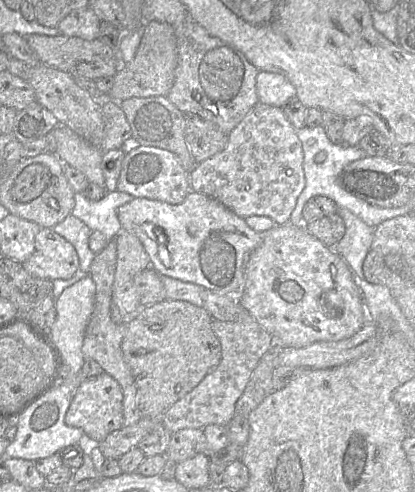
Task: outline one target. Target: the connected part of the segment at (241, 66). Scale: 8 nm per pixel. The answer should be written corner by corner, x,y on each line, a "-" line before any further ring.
188,18
187,20
173,27
177,41
177,67
175,69
174,84
167,95
168,99
185,115
197,115
203,119
212,121
228,135
227,146
223,151
200,163
196,163
196,165
192,168
190,171
191,190
218,200
228,209
244,219
251,215
261,215
271,218
278,225
290,222
290,216
295,208
297,198
305,187
305,176
303,169
304,154
302,144
296,134
297,129
295,129
288,121
281,107
270,106
258,102
258,96
256,92
256,76
259,70
253,66
239,50
229,43
212,36
191,18

